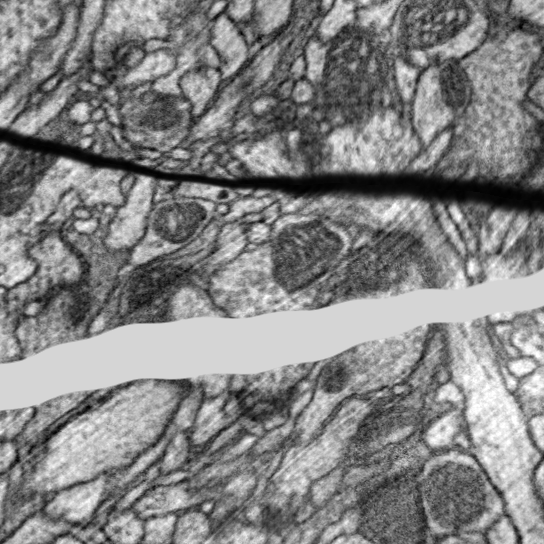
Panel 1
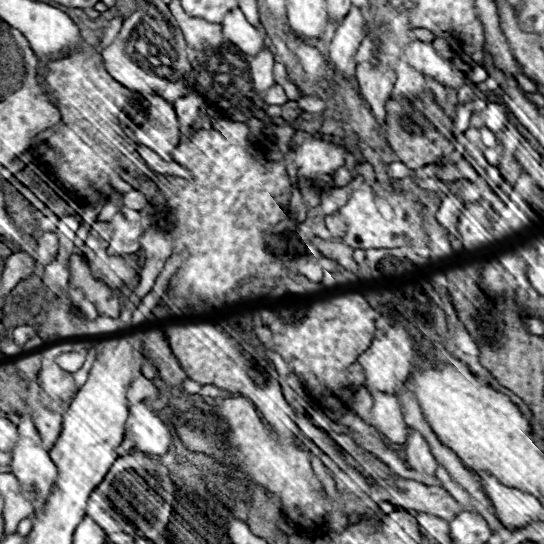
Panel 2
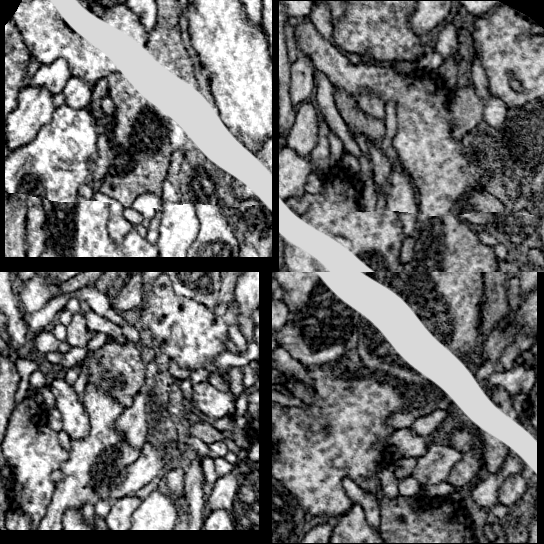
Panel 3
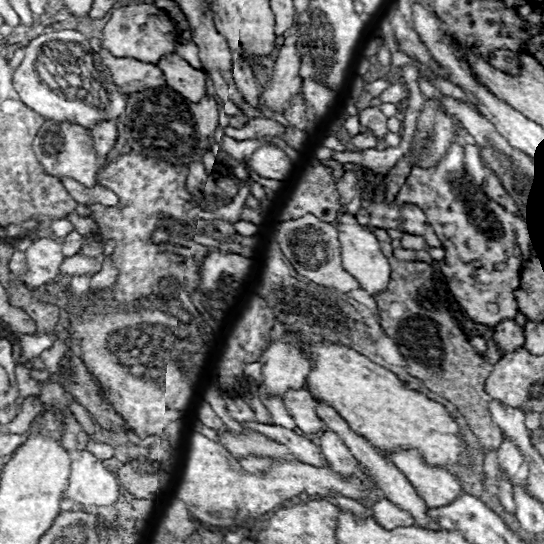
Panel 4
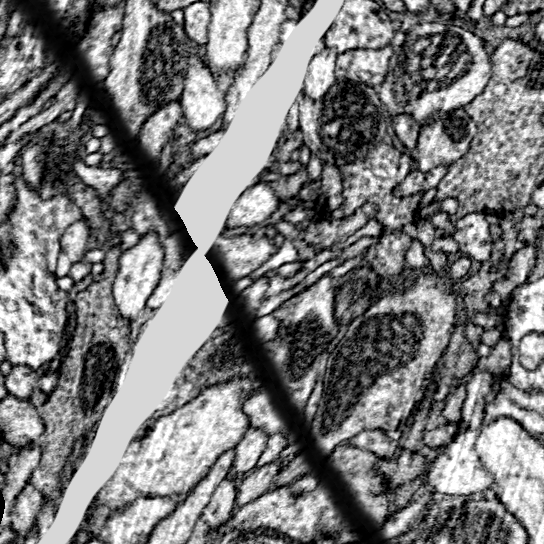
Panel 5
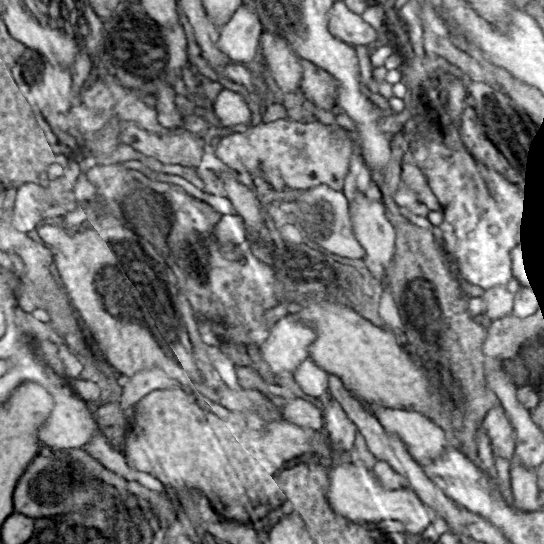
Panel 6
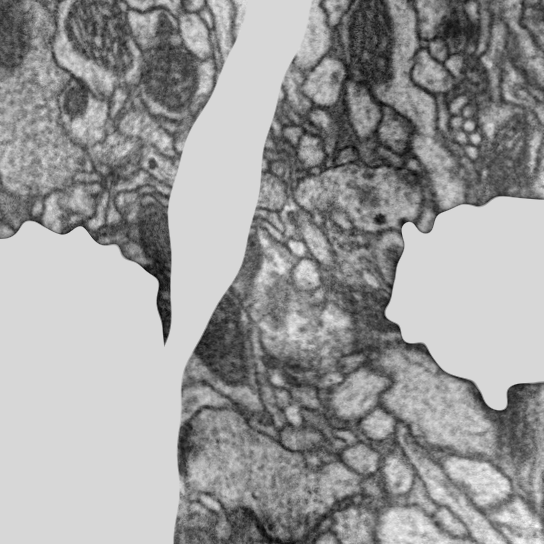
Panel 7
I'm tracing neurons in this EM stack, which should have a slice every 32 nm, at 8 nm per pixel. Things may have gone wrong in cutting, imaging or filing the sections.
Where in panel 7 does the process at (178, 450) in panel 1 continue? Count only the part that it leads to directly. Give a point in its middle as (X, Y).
(397, 476)

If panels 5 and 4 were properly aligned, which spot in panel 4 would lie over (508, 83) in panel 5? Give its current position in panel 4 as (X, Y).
(1, 99)

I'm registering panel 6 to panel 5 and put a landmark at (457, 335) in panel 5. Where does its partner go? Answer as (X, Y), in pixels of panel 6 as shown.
(60, 296)

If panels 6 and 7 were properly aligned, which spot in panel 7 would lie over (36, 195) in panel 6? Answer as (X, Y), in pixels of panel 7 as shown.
(62, 202)

